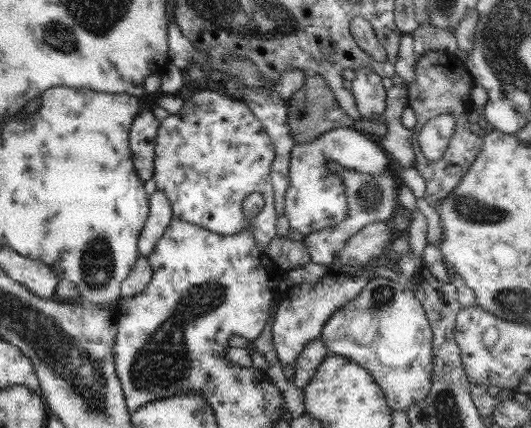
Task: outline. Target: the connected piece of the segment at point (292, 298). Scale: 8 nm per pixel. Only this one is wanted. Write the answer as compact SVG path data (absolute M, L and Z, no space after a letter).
M312 261L296 269L284 271L282 278L288 279L294 287L288 289L288 294L284 294L283 301L279 302L272 325L272 336L279 362L282 366L286 366L295 364L298 355L309 342L321 338L324 323L344 303L356 298L369 283L370 278L335 272L327 265Z

